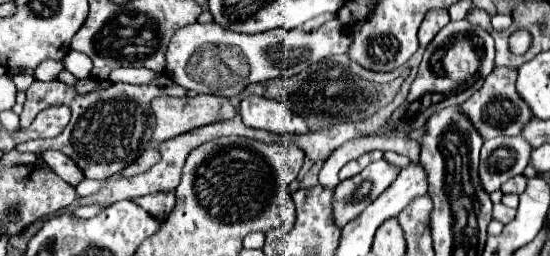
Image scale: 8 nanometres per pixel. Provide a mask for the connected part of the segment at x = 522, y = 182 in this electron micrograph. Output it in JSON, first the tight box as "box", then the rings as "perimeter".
{"box":[501,176,527,194],"perimeter":[[[515,176],[501,186],[501,192],[503,194],[521,194],[525,190],[525,186],[527,186],[527,180],[523,176]]]}

